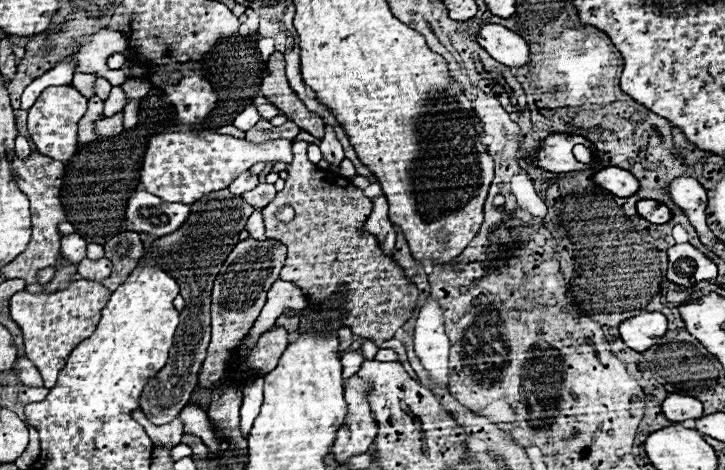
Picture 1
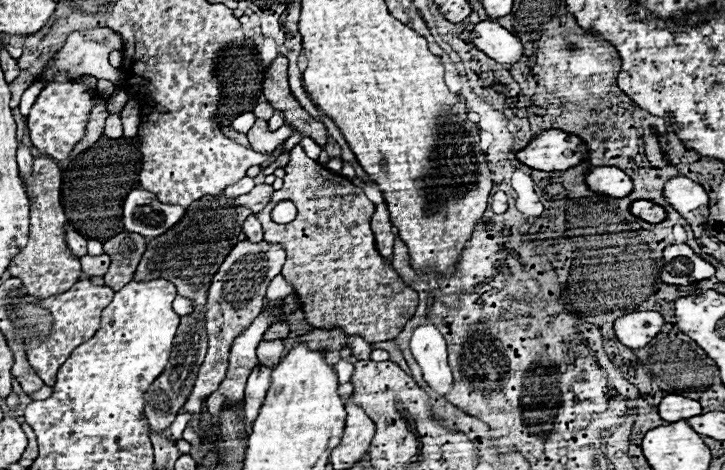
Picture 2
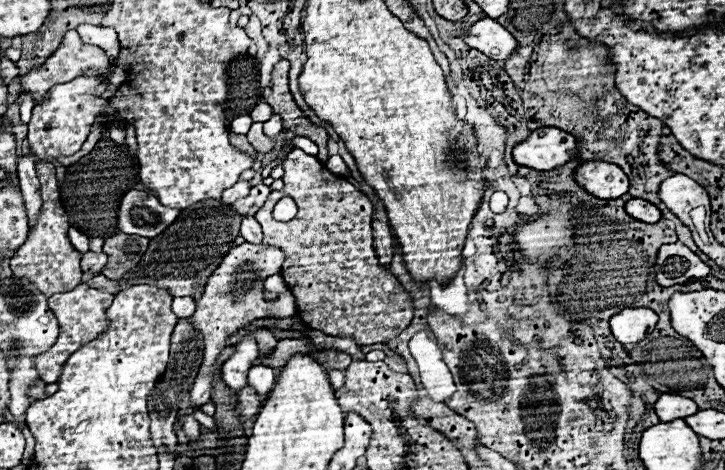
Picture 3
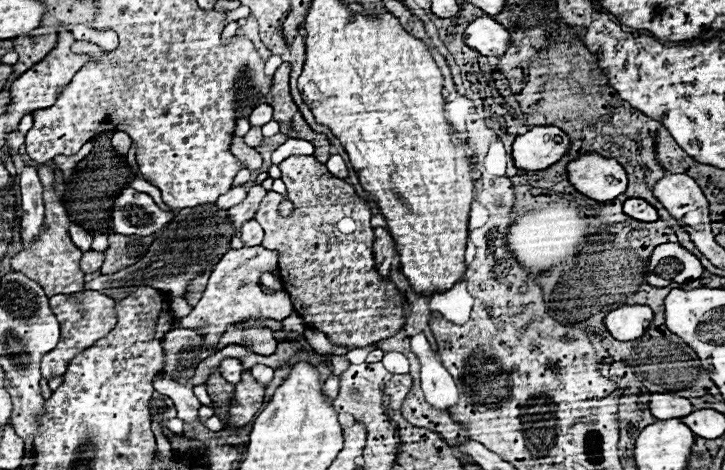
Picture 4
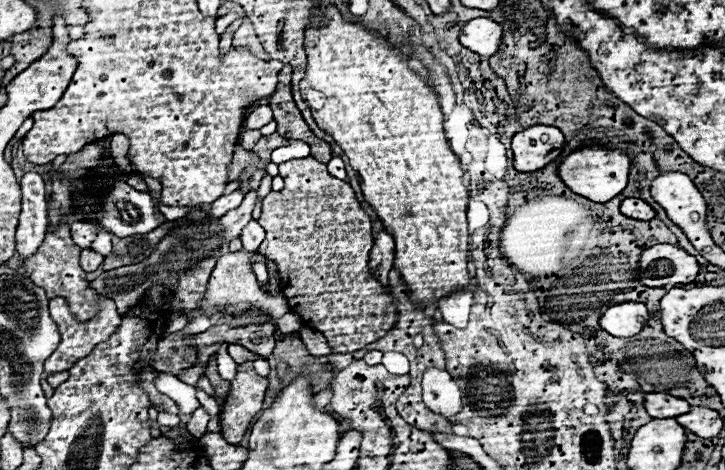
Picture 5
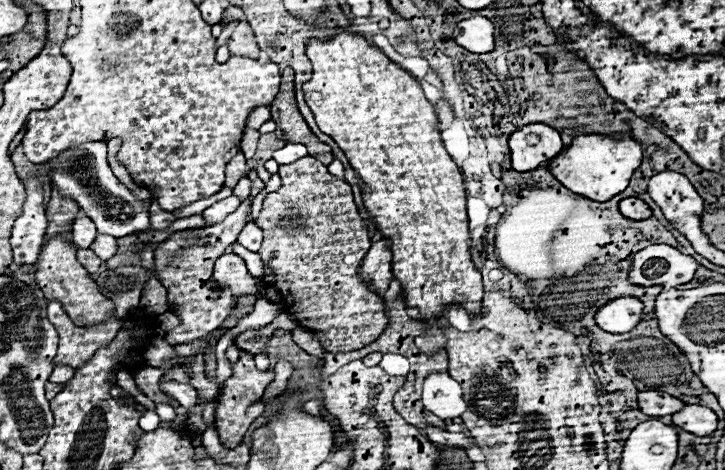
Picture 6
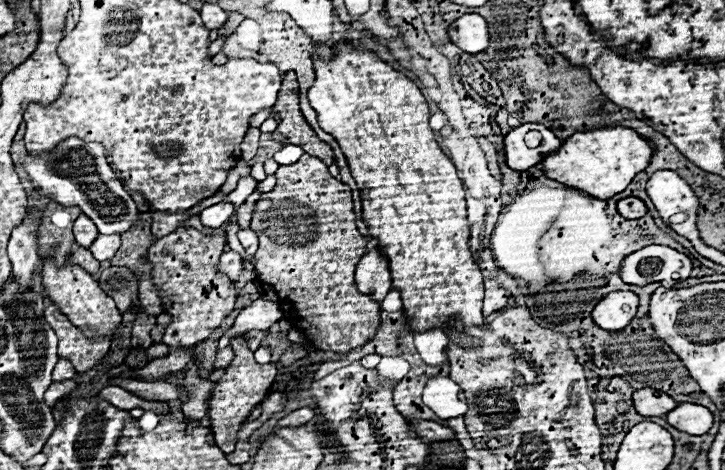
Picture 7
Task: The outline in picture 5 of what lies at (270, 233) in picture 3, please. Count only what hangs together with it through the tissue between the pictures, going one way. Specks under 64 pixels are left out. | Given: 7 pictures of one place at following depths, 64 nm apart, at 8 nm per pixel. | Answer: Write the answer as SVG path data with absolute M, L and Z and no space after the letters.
M312 156L296 158L280 164L280 176L284 178L282 192L270 192L262 200L262 214L258 224L266 230L266 238L260 244L260 252L276 262L280 274L280 288L288 296L290 310L302 318L308 328L322 332L334 352L346 354L364 348L384 338L398 322L398 310L392 294L382 286L368 268L370 246L374 244L370 216L356 200L352 186L328 174L326 164Z

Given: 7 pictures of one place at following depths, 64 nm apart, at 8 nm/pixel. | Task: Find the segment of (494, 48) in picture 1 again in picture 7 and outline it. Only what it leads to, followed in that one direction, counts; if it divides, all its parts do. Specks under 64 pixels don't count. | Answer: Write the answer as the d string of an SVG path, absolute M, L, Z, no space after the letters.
M464 14L448 28L450 40L468 54L478 54L488 48L488 24L480 14Z

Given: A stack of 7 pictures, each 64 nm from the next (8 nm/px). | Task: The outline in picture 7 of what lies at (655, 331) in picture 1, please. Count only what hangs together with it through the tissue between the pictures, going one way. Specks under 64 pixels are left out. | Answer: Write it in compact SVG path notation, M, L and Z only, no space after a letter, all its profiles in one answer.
M610 292L592 310L592 320L608 332L618 332L632 322L636 310L638 296L634 292Z

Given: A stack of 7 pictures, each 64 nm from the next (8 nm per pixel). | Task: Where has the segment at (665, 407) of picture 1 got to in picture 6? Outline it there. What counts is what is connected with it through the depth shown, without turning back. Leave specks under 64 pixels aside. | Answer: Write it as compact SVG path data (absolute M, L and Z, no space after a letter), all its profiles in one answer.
M648 390L648 392L640 392L638 394L638 404L640 410L648 416L672 416L676 412L680 412L686 404L666 392L660 390Z

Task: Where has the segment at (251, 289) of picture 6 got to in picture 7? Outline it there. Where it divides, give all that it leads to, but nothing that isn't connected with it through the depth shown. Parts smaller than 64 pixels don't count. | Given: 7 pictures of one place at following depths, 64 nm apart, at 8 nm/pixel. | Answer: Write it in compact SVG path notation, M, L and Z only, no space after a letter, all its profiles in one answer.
M224 252L218 262L218 270L230 278L230 282L238 282L242 274L242 258L236 252Z

